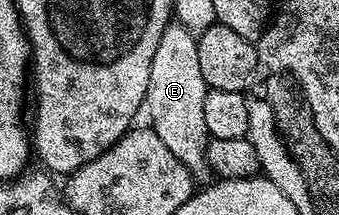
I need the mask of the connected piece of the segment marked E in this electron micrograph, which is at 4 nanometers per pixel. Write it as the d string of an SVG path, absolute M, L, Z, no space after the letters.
M171 21L156 44L156 56L152 56L152 72L148 72L148 92L144 103L150 109L149 125L164 140L165 146L188 168L195 179L209 179L210 166L206 163L206 143L208 135L204 124L204 100L208 87L200 72L197 37L179 24Z

